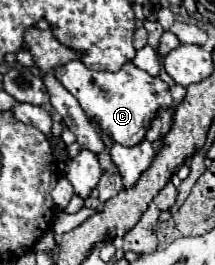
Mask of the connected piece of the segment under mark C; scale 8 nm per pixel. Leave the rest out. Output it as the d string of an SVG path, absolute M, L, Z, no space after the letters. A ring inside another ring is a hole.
M76 59L58 67L54 75L78 99L86 115L92 117L112 141L118 141L128 147L144 139L160 107L172 109L172 97L170 97L168 85L158 77L150 77L146 71L138 69L132 63L124 65L116 73L110 73L110 71L94 71Z

